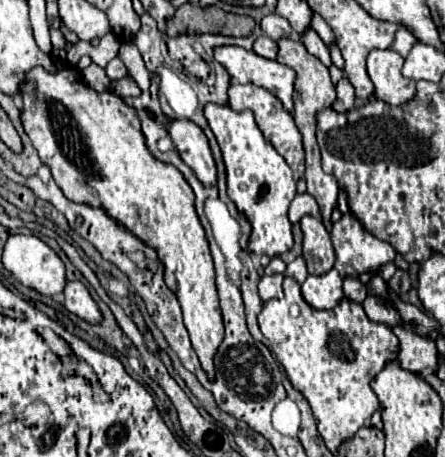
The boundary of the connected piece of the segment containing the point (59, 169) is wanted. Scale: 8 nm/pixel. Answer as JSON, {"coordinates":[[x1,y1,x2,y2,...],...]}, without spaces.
{"coordinates":[[73,66,61,68,57,74,49,74,49,72,43,70,43,68,33,68,33,70,27,74,27,82,21,86,21,98,23,98,23,112,21,112,23,128,25,128,27,136,31,138,33,148,37,150,41,162,49,166,49,170,51,170,51,174,53,174,53,180,57,182,57,186,61,188,61,192,63,192,71,202,87,204,87,206,93,206,93,208,103,208,105,214,107,214,111,220,115,220,119,226,123,226,125,230,129,230,135,238,139,238,141,242,145,242,145,246,149,246,149,248,153,248,153,250,157,252,159,262,161,262,163,268,165,268,165,276,163,276,163,278,165,278,165,284,167,284,169,290,177,296,179,306,181,306,181,310,183,310,183,324,185,324,185,328,187,328,187,332,189,332,189,336,191,336,191,346,193,346,195,354,199,356,201,368,205,370,207,378,213,382,213,380,215,380,215,364,213,364,213,358,215,358,215,354,217,354,219,344,223,342,225,330,223,330,223,320,221,320,221,312,219,312,219,300,217,300,217,288,215,288,215,270,213,270,213,260,211,260,211,252,209,252,209,242,207,242,207,238,205,238,205,230,203,230,203,226,201,226,201,222,199,222,199,216,197,216,197,212,195,212,195,192,191,190,191,186,189,186,189,182,185,180,185,176,183,176,173,164,161,162,161,160,157,160,157,158,149,152,149,148,147,148,147,144,145,144,145,136,143,136,143,132,141,132,141,120,139,120,135,108,127,106,127,104,125,104,117,94,113,94,113,92,95,92,93,88,89,88,89,86,83,82,81,72,79,72,77,68,73,68]]}

